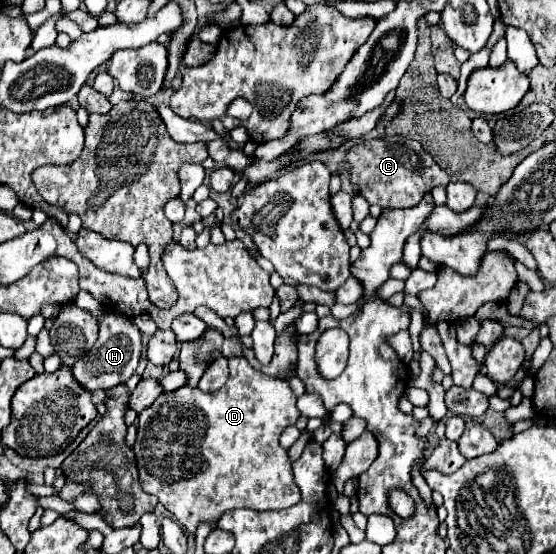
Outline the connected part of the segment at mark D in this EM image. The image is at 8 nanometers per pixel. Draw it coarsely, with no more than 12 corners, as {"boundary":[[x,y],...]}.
{"boundary":[[230,356],[216,392],[138,416],[140,484],[184,530],[300,500],[286,380]]}

